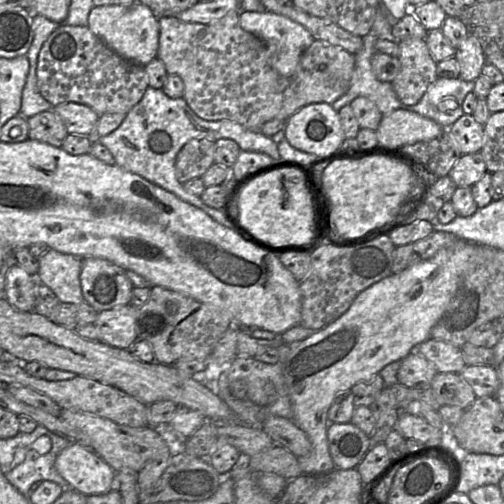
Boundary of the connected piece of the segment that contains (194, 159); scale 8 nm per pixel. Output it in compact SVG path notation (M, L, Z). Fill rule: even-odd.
M192 139L178 152L175 162L176 177L184 184L193 178L201 178L215 163L215 142Z

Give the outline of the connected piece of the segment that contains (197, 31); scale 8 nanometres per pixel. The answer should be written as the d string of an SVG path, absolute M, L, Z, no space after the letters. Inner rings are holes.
M229 13L208 24L184 22L176 17L158 18L160 30L157 58L164 63L168 74L181 77L184 83L183 99L198 117L208 121L229 119L253 132L260 132L268 121L287 121L306 105L332 104L346 94L355 68L354 54L326 41L314 40L303 53L295 73L291 77L281 76L271 64L270 50L266 44L242 29L238 15Z

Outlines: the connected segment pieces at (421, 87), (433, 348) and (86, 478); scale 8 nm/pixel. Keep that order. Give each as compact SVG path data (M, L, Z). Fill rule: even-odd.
M424 39L398 41L401 69L391 81L398 99L405 106L418 103L429 86L438 78L436 65Z
M429 338L417 346L415 351L425 357L438 373L459 373L467 366L462 348L442 340Z
M72 442L62 450L55 467L70 489L86 496L106 494L115 489L116 472L80 443Z

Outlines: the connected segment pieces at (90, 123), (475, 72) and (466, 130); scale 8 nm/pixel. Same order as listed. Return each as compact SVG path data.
M80 103L59 104L52 106L52 111L73 135L89 135L99 118L91 107Z
M471 33L456 48L454 58L459 65L460 78L465 81L474 82L487 63L481 43Z
M463 114L447 130L462 154L478 153L484 144L484 125L473 115Z

